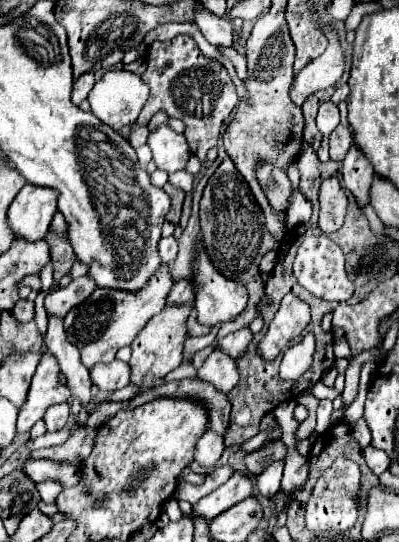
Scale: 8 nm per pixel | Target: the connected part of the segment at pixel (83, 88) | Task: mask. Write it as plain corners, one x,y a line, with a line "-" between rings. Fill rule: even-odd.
85,72
81,78
77,78
77,80
75,80
75,84
73,84
73,94
71,94
73,104
81,104
81,102
89,96
89,92
91,92
93,84
95,84
93,72

